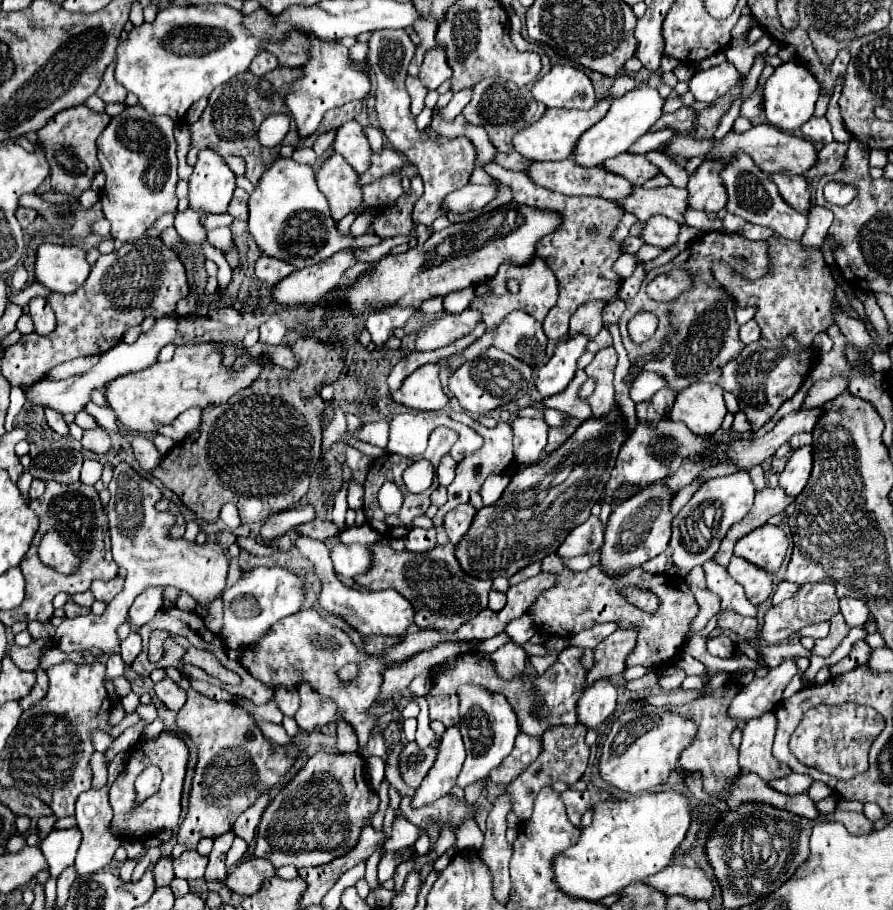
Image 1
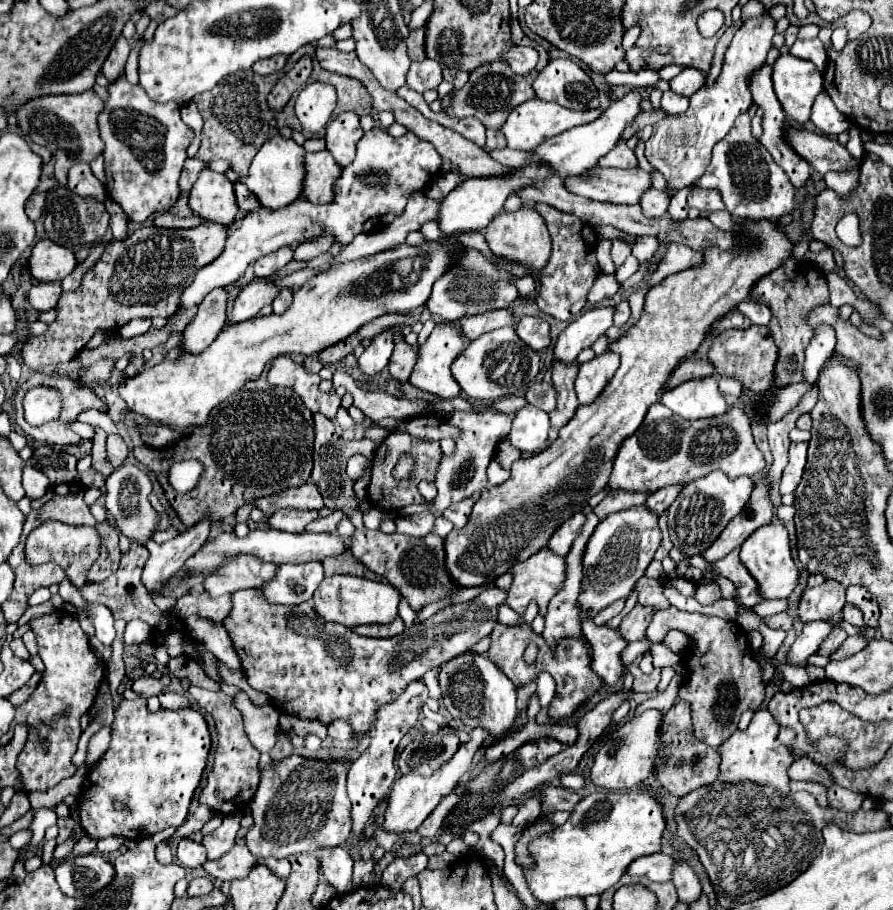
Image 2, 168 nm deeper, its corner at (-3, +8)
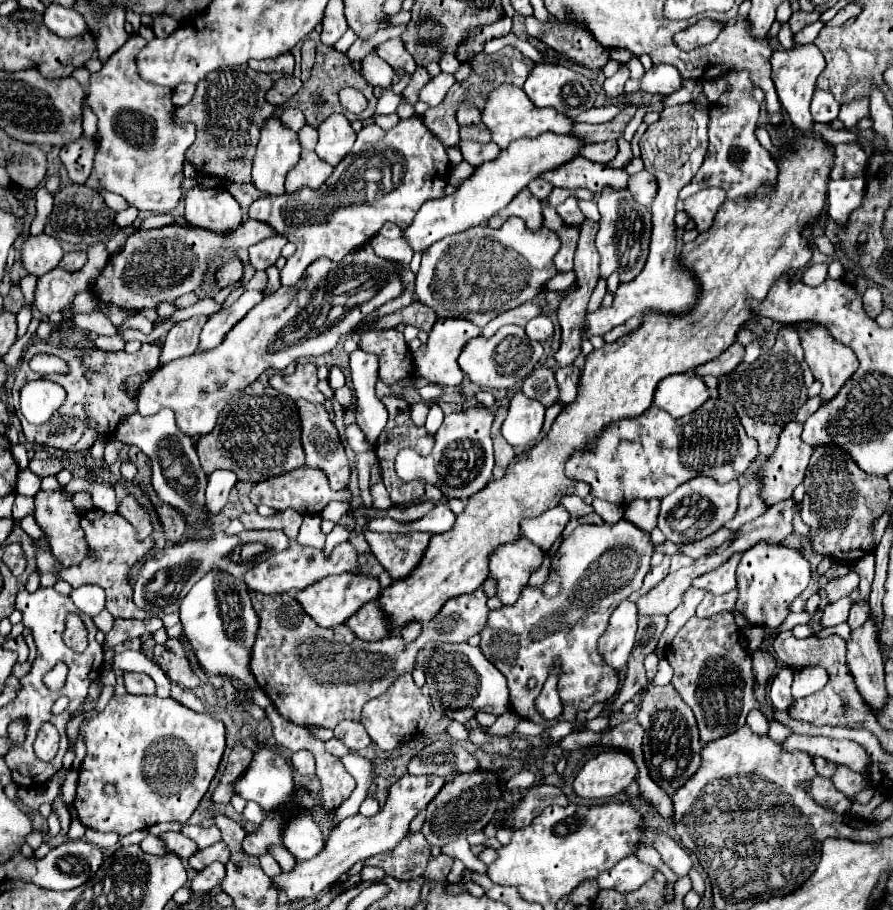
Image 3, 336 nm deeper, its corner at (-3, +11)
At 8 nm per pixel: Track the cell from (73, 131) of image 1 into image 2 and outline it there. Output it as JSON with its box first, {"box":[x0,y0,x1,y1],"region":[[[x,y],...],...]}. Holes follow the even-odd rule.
{"box":[16,90,104,186],"region":[[[86,90],[82,94],[50,94],[50,96],[38,96],[30,102],[24,102],[16,110],[18,126],[22,132],[30,132],[28,136],[32,142],[46,146],[52,156],[56,158],[56,180],[66,186],[66,176],[72,164],[76,162],[90,162],[98,154],[102,154],[104,146],[98,134],[96,118],[102,110],[104,102],[94,94],[94,90]]]}

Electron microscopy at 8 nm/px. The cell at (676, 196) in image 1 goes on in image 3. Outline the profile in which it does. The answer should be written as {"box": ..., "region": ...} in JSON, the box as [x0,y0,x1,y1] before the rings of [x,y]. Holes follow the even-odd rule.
{"box":[542,157,628,195],"region":[[[578,157],[574,163],[566,167],[558,167],[558,171],[548,171],[542,175],[548,183],[562,189],[588,189],[594,195],[600,195],[606,187],[614,191],[622,191],[628,187],[628,173],[624,167],[614,169],[610,165],[592,163],[584,157]]]}

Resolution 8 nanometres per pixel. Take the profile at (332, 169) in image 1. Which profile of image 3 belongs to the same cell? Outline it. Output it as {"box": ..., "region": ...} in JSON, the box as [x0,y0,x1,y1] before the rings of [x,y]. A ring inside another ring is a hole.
{"box":[286,151,334,193],"region":[[[302,151],[300,161],[286,177],[286,191],[294,193],[304,185],[316,191],[328,181],[332,171],[334,171],[334,167],[330,163],[322,161],[314,151]]]}

